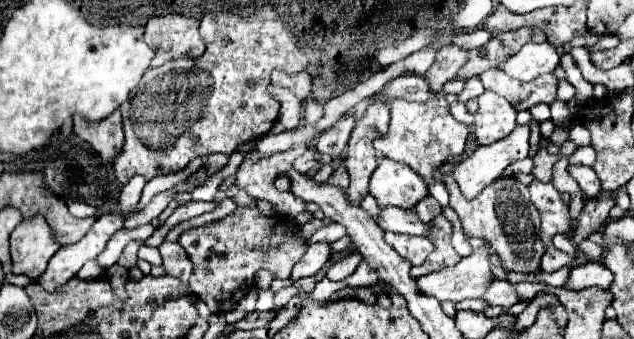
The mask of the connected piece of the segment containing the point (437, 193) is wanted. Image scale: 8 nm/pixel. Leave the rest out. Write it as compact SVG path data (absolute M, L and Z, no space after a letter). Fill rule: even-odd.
M431 179L428 181L427 185L429 194L433 196L442 207L449 205L449 194L442 182Z

